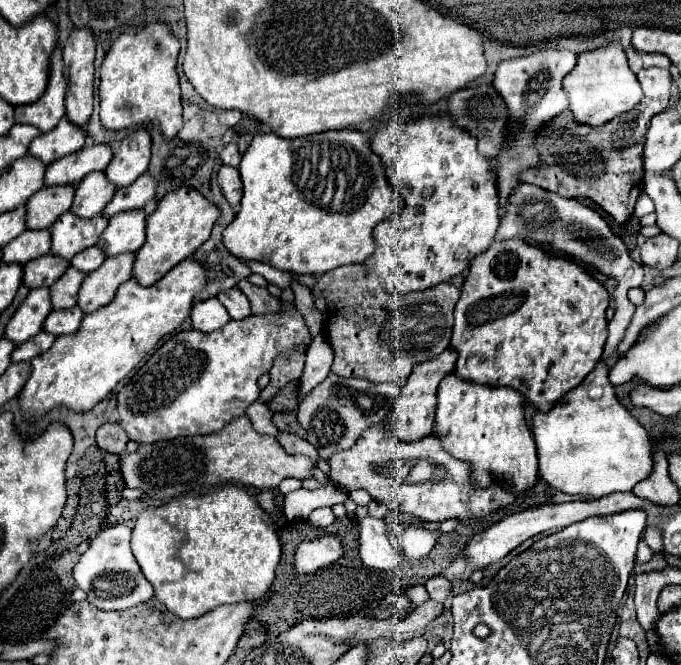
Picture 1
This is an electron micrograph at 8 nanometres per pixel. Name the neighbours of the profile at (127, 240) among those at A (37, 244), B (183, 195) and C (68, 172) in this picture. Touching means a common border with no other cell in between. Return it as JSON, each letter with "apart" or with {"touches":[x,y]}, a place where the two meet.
{"A":"apart","B":{"touches":[145,235]},"C":"apart"}

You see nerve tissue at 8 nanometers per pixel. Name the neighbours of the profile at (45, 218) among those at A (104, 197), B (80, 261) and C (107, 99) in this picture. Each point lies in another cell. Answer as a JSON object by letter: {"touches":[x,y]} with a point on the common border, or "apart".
{"A":{"touches":[72,198]},"B":"apart","C":"apart"}

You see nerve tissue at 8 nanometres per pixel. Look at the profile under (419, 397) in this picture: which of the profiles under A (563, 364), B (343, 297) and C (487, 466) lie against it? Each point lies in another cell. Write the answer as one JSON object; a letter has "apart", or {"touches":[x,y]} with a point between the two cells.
{"A":{"touches":[456,357]},"B":{"touches":[423,362]},"C":{"touches":[436,400]}}

